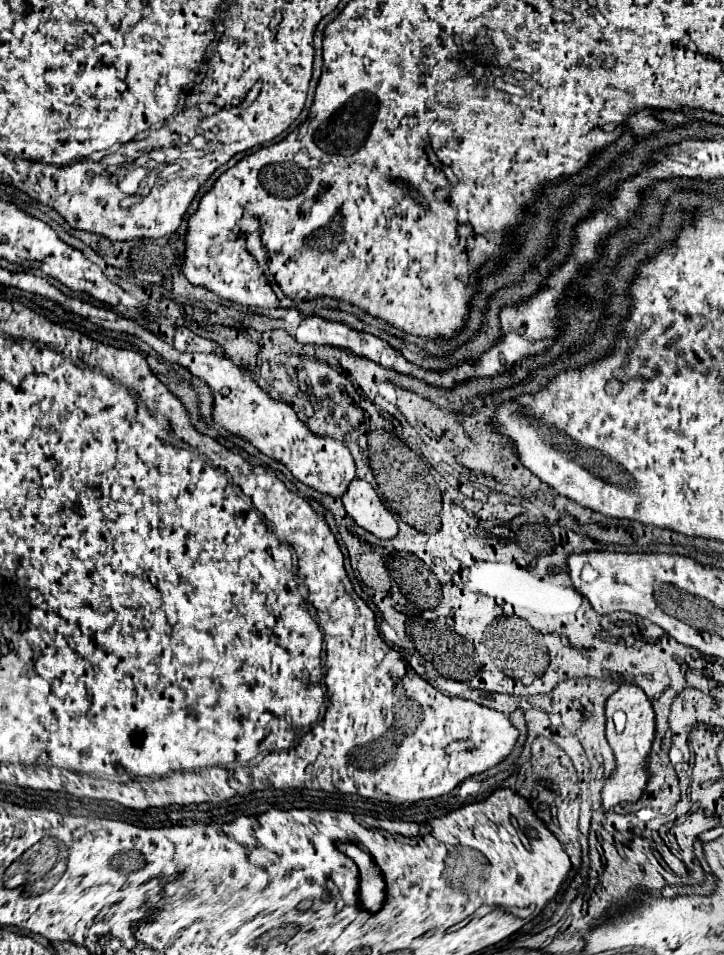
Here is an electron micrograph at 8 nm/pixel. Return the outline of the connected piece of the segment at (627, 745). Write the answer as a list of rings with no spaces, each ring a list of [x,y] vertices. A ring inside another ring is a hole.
[[[622,684],[606,702],[606,738],[608,744],[616,756],[616,768],[610,774],[610,778],[604,784],[602,790],[602,806],[604,810],[612,810],[616,804],[620,802],[630,802],[636,804],[636,800],[640,800],[640,796],[644,794],[644,786],[648,784],[648,758],[650,758],[650,750],[652,750],[652,742],[654,742],[654,710],[652,704],[648,700],[648,696],[634,684]],[[616,710],[626,712],[626,730],[622,736],[618,736],[614,732],[614,722],[612,716]]]

